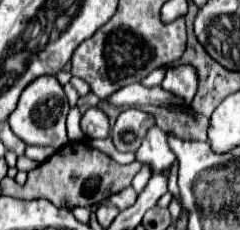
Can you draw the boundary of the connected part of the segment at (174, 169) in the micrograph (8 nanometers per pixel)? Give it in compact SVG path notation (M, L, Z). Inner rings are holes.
M175 160L170 167L170 176L168 179L168 191L174 198L180 202L179 188L177 185L177 174L178 174L178 161Z

